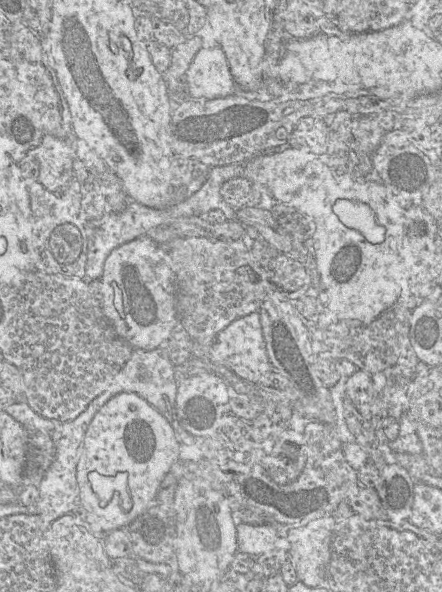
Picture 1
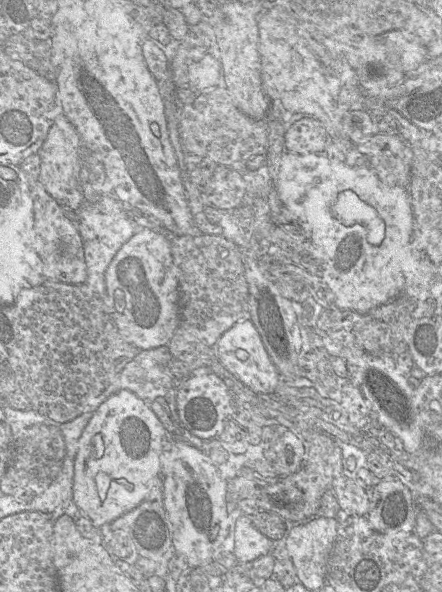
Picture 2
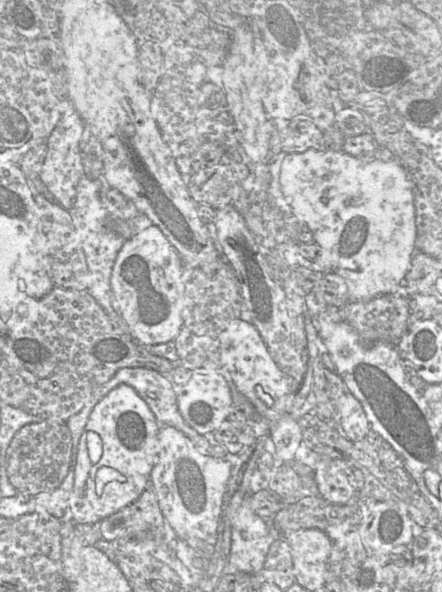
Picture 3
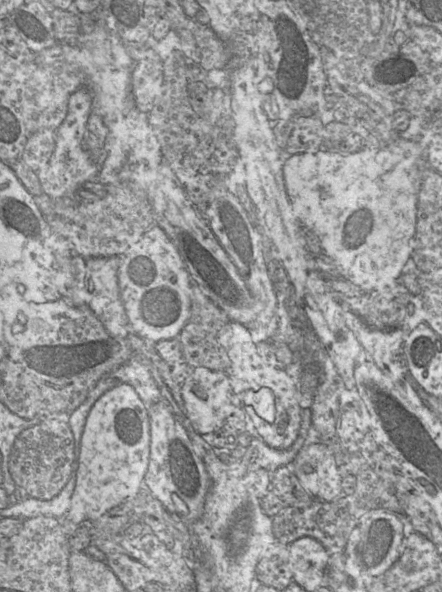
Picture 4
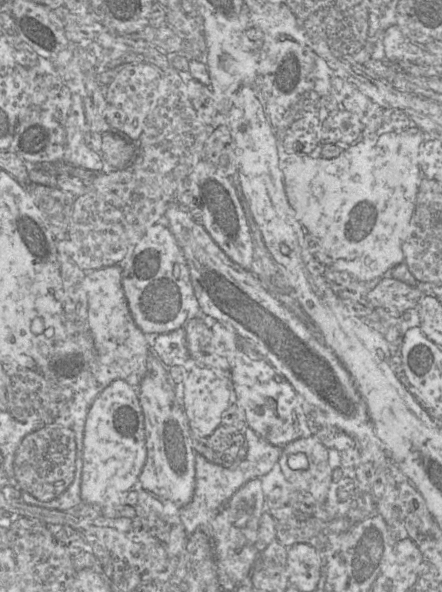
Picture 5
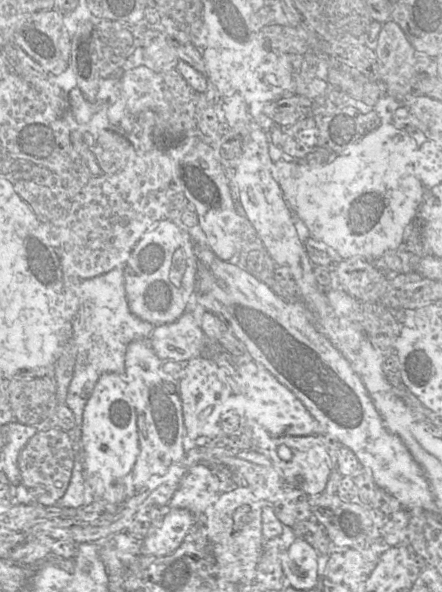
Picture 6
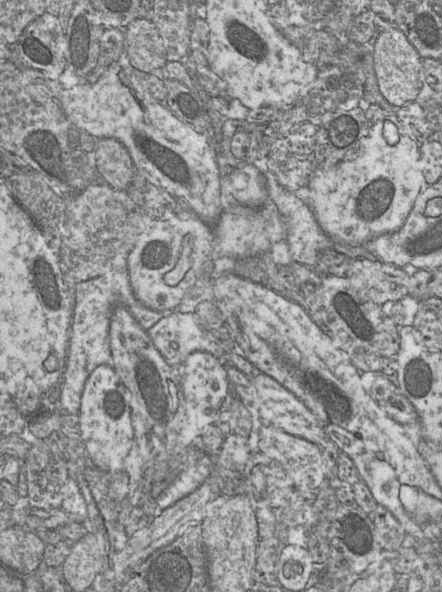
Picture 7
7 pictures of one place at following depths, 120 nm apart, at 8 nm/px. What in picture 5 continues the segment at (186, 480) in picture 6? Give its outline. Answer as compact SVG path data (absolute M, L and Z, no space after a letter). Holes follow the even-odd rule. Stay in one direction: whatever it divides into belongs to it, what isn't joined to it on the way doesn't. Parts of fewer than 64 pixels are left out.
M248 425L246 426L246 439L248 445L246 456L237 464L229 467L212 463L201 454L196 453L193 496L187 505L179 508L180 522L188 536L197 529L205 529L209 533L209 524L233 494L249 480L261 478L270 472L273 466L278 463L283 446L275 446L269 443Z

